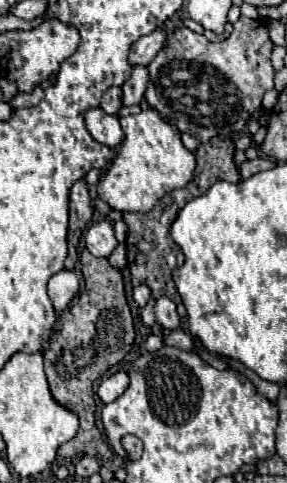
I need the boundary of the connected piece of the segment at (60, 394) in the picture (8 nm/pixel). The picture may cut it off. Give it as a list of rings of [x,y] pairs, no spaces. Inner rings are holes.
[[[89,250],[81,254],[81,272],[85,290],[77,296],[73,306],[61,316],[61,328],[51,336],[45,358],[45,372],[53,398],[79,416],[81,428],[75,438],[59,446],[61,456],[87,454],[99,460],[109,460],[111,450],[95,424],[95,392],[93,382],[101,378],[111,366],[121,362],[135,340],[133,316],[125,298],[123,276],[105,258],[93,256]]]

